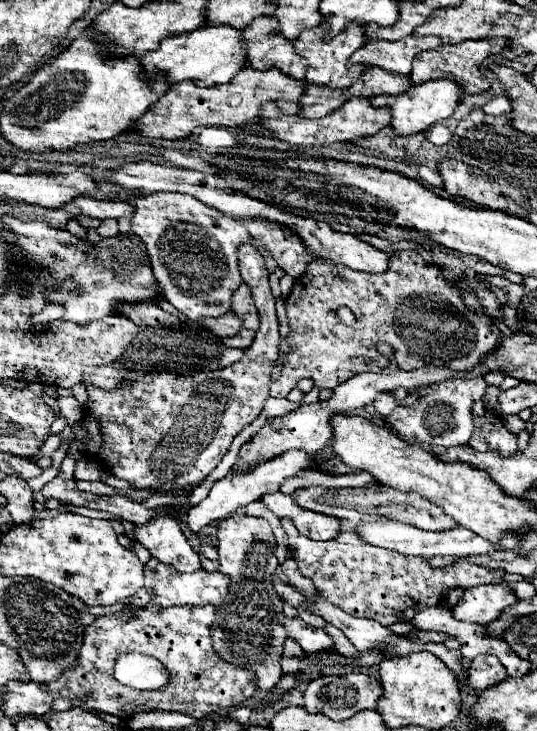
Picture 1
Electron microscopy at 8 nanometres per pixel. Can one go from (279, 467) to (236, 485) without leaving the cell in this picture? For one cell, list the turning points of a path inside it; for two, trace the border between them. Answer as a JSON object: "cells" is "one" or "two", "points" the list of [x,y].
{"cells":"one","points":[[259,480]]}

